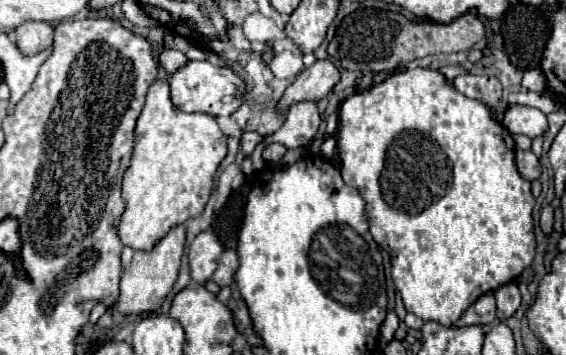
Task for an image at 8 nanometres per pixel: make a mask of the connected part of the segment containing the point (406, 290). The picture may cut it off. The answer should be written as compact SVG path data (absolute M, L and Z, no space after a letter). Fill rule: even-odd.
M409 69L403 73L395 73L379 85L373 85L367 91L357 91L343 101L339 107L339 157L341 157L341 175L347 185L357 187L367 201L369 215L369 231L377 245L383 245L391 255L393 267L393 283L401 293L405 309L421 317L423 321L435 321L443 327L453 327L453 323L485 293L499 289L501 285L511 283L515 277L527 269L535 257L535 233L533 233L533 205L535 197L531 195L531 185L523 179L515 167L515 143L507 129L497 123L489 109L475 99L463 97L455 87L447 83L447 79L435 69Z

